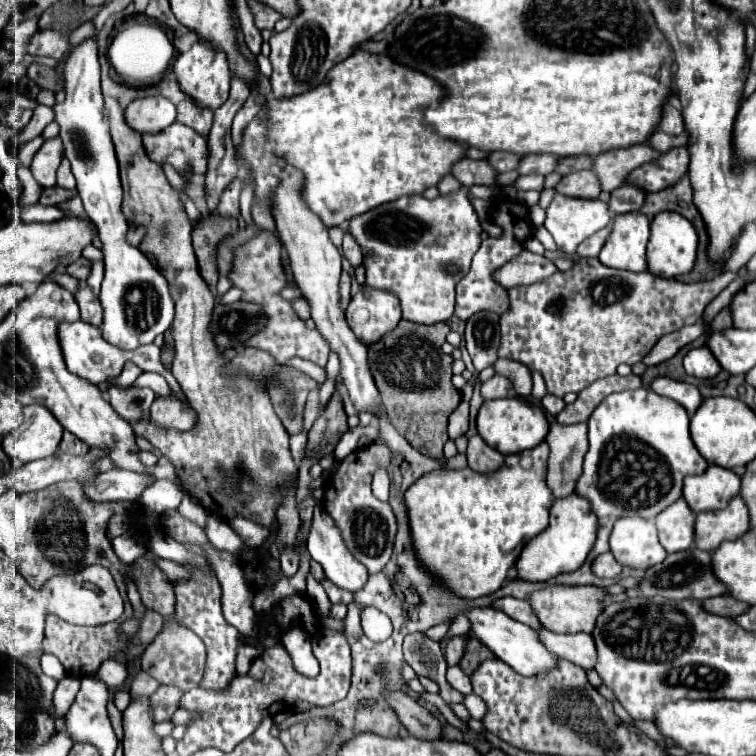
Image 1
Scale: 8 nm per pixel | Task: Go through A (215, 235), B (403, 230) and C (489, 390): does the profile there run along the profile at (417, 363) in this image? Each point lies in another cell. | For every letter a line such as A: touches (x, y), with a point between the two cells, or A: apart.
A: apart
B: touches (424, 323)
C: apart

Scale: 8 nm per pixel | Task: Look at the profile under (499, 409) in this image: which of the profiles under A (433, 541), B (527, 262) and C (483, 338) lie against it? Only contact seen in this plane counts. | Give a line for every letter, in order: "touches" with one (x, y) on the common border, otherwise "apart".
A: touches (525, 450)
B: apart
C: apart

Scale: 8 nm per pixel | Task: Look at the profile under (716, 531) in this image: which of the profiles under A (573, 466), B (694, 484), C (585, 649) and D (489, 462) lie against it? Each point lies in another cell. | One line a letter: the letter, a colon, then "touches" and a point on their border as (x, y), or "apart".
A: apart
B: touches (719, 508)
C: apart
D: apart

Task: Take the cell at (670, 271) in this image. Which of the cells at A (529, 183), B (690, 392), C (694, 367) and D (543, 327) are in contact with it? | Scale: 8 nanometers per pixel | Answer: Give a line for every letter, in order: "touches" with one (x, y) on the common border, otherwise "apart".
A: apart
B: apart
C: apart
D: touches (660, 275)

